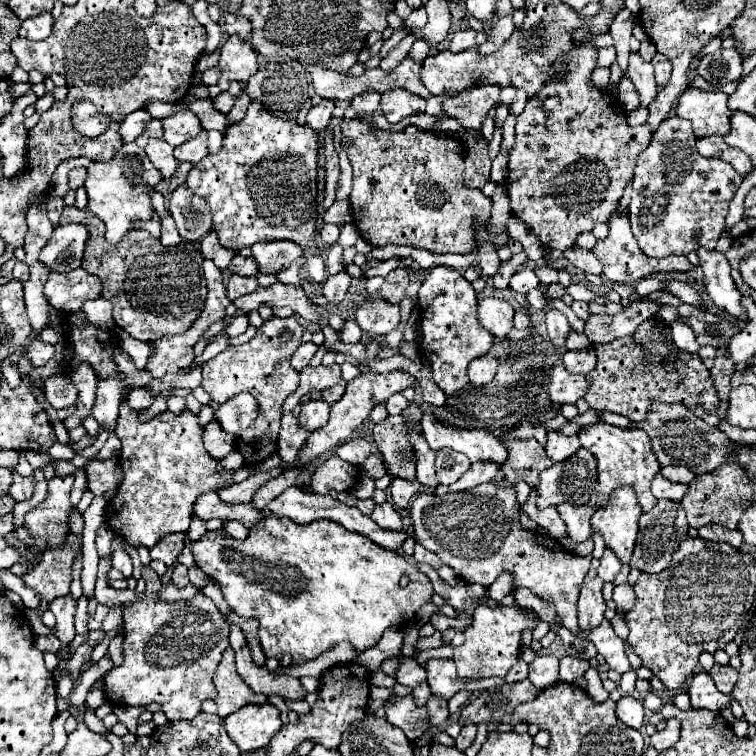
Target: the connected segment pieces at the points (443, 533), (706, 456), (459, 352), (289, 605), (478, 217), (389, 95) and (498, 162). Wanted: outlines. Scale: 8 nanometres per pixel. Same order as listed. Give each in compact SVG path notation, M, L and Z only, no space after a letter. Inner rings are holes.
M489 481L489 483L483 483L483 485L479 485L479 487L461 491L461 493L447 493L447 499L445 499L445 497L437 497L437 495L431 495L431 497L429 497L429 495L425 495L425 493L423 493L423 495L417 495L417 499L415 499L415 531L417 531L417 533L425 533L429 527L431 527L431 537L417 537L417 543L421 543L425 549L437 553L445 565L449 565L449 567L455 569L455 573L457 573L459 579L463 579L465 583L479 583L479 585L483 585L483 587L489 587L489 585L495 583L495 579L497 579L503 571L509 571L509 573L515 575L515 587L527 587L527 589L531 589L535 595L539 595L541 599L553 603L555 609L557 609L557 615L563 619L563 625L565 625L573 635L579 633L579 623L577 623L577 597L579 597L579 589L581 589L581 583L583 583L583 575L587 575L587 571L589 571L591 555L579 557L579 555L567 553L565 549L559 547L559 543L557 543L555 539L551 539L551 537L547 537L547 535L541 535L541 533L525 531L525 529L521 527L521 523L519 523L519 503L517 503L517 497L515 497L515 489L503 487L501 483L491 483L491 481Z
M651 403L647 417L639 423L631 423L629 429L643 429L651 439L651 449L659 459L661 467L667 465L683 465L691 469L695 475L711 473L725 461L725 451L731 445L729 437L717 427L709 427L703 419L691 413L681 403Z
M433 267L427 279L423 281L419 289L419 309L421 309L421 333L419 333L419 349L423 357L429 361L433 371L433 381L445 391L445 395L455 395L455 391L463 389L469 383L467 377L467 365L479 357L485 355L493 345L493 335L483 329L483 325L477 319L477 295L473 285L463 277L463 273L451 269L451 267Z
M267 517L249 529L245 541L237 541L219 529L205 533L199 541L193 541L191 549L197 567L221 585L229 607L241 617L259 619L259 639L265 655L281 659L283 653L291 653L293 665L313 661L341 641L351 641L357 651L371 649L387 627L413 619L417 609L429 603L433 595L431 581L405 557L327 519L299 525L291 519ZM401 575L409 575L407 587L399 585Z
M343 119L341 143L347 145L347 157L353 167L353 191L351 191L351 215L361 237L375 245L411 245L427 249L431 253L469 253L475 249L473 225L481 223L487 229L491 215L491 199L479 189L463 187L463 147L459 141L447 135L435 135L431 131L419 131L415 125L405 127L399 133L375 129L365 119Z
M403 89L383 93L380 106L383 107L383 113L389 123L399 123L409 115L425 113L425 99L421 99L419 95L411 95Z
M499 152L497 157L492 162L490 180L498 185L504 185L507 181L509 155Z

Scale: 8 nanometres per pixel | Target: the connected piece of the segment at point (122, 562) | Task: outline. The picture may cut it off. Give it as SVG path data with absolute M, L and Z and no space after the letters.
M115 537L111 541L111 547L113 547L113 559L111 559L113 567L119 569L125 577L131 577L131 557L129 557L129 553L123 547L123 539Z

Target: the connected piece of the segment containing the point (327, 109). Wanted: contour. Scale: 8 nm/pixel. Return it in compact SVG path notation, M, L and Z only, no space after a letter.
M323 99L319 105L315 105L315 107L309 111L309 115L307 115L307 125L309 125L311 129L315 129L317 133L321 133L321 131L329 125L329 119L331 119L333 109L335 109L333 101Z

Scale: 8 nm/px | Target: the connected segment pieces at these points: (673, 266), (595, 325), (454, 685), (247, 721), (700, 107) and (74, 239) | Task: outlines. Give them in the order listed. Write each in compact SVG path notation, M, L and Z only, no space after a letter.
M615 213L609 219L609 237L603 241L597 241L597 247L593 249L593 253L599 257L599 261L603 263L603 275L605 279L613 281L613 283L637 283L639 279L651 275L651 273L669 273L669 271L689 271L693 269L693 265L689 263L687 257L665 257L665 259L649 259L647 255L641 253L633 233L631 233L631 225L629 225L629 217L621 217L619 213Z
M639 299L635 303L629 303L623 307L619 313L609 315L609 313L599 313L599 315L589 315L585 321L585 327L591 327L591 343L611 343L613 339L631 335L643 319L651 319L651 315L657 313L657 301L655 299Z
M431 659L431 663L425 663L423 667L427 671L427 683L429 683L433 695L443 697L443 699L451 699L461 689L479 691L479 689L499 687L505 683L499 677L489 677L489 679L481 679L481 681L461 681L457 677L453 659Z
M271 703L247 705L225 717L225 731L241 751L261 749L283 725L279 709Z
M693 87L687 89L679 97L677 115L691 121L697 137L729 133L727 95L723 91L703 91Z
M59 225L39 253L39 261L57 273L69 273L81 265L85 243L87 229L83 225Z

